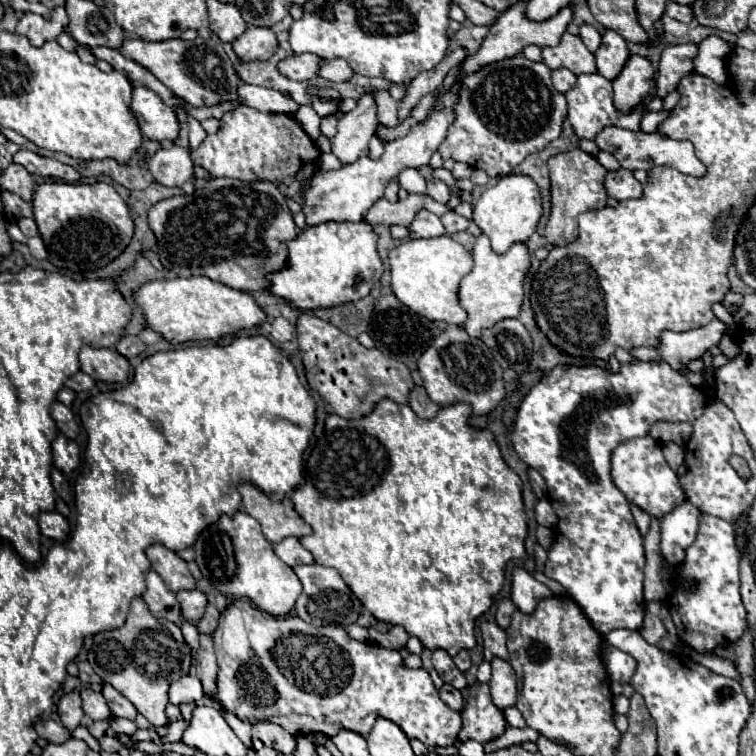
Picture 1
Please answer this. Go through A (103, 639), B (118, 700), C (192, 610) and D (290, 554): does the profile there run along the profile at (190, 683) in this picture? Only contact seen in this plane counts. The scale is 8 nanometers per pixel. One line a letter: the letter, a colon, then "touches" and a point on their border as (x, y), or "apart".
A: touches (169, 686)
B: apart
C: apart
D: apart

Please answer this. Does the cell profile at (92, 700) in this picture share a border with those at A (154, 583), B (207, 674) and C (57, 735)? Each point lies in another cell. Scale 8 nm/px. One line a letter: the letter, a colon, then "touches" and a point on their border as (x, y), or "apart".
A: apart
B: apart
C: apart

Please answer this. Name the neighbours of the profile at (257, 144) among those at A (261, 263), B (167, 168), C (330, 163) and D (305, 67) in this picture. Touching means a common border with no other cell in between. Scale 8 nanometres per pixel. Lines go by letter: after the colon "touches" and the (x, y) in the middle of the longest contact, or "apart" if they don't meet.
A: touches (253, 181)
B: touches (191, 157)
C: touches (318, 160)
D: apart

